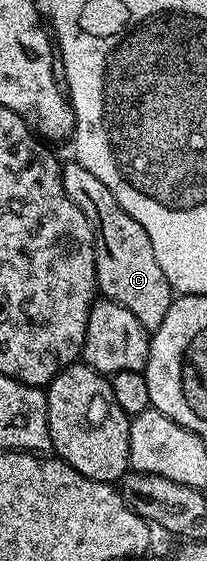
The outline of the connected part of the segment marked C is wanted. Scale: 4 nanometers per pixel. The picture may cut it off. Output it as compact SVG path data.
M79 162L71 163L63 165L60 177L70 202L86 214L96 236L96 286L99 295L105 300L118 302L118 306L126 306L126 310L142 322L148 333L156 332L158 326L162 326L162 318L166 318L166 310L170 310L174 290L166 274L162 274L158 258L154 258L154 246L150 246L146 230L142 230L142 226L138 226L122 206L118 206L114 194L110 194L110 190L106 190L106 186L86 170L86 166Z

